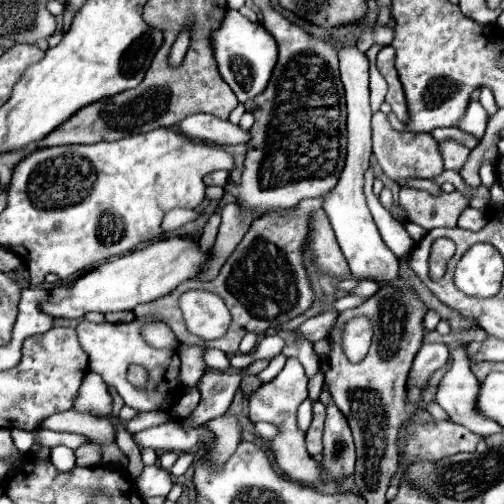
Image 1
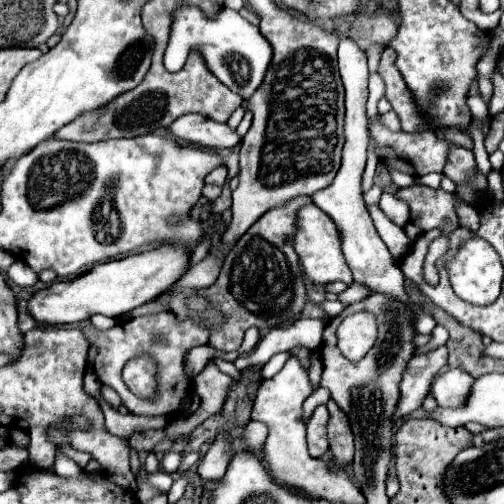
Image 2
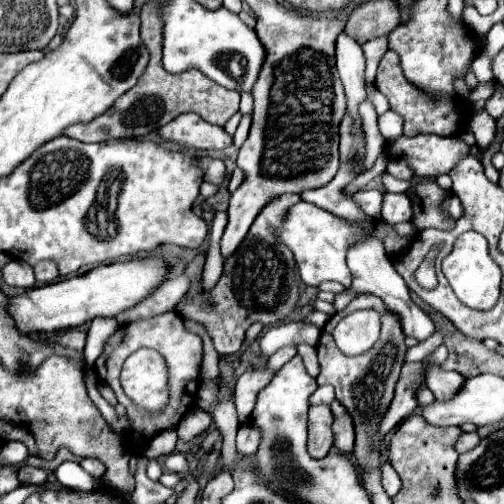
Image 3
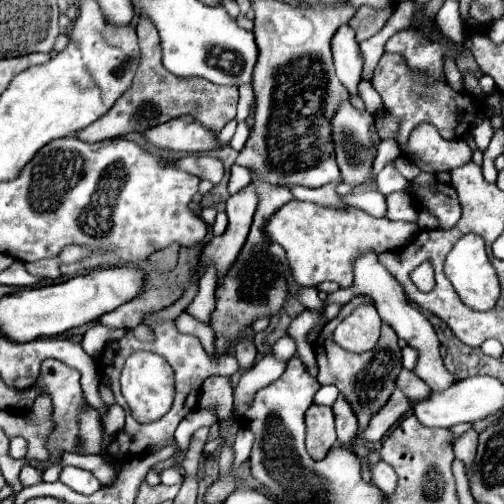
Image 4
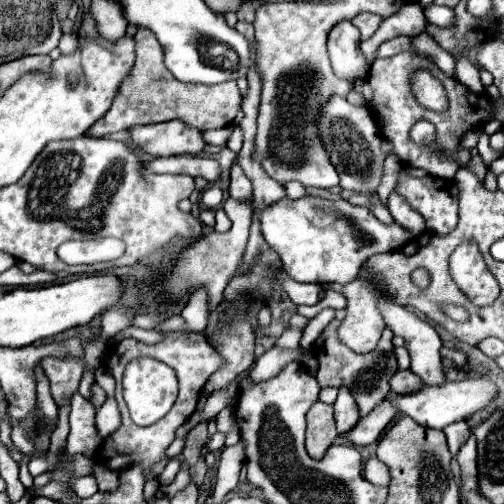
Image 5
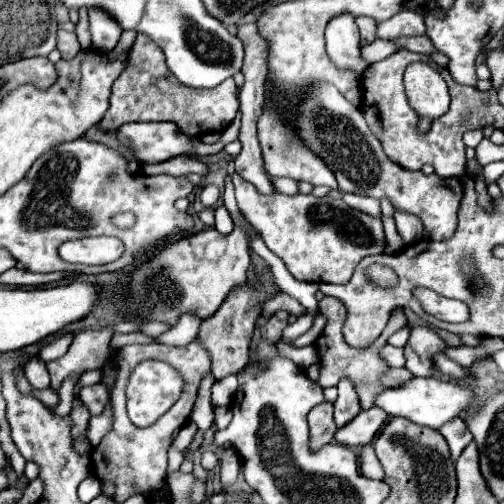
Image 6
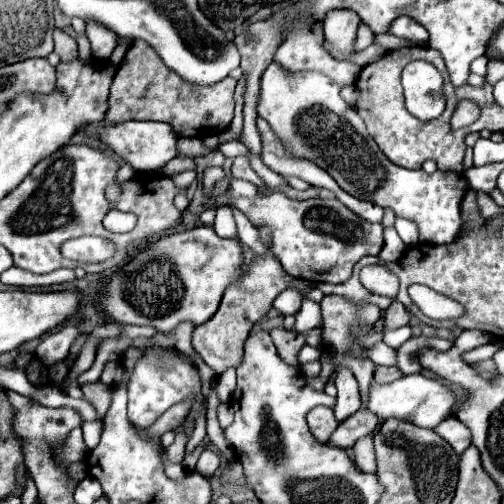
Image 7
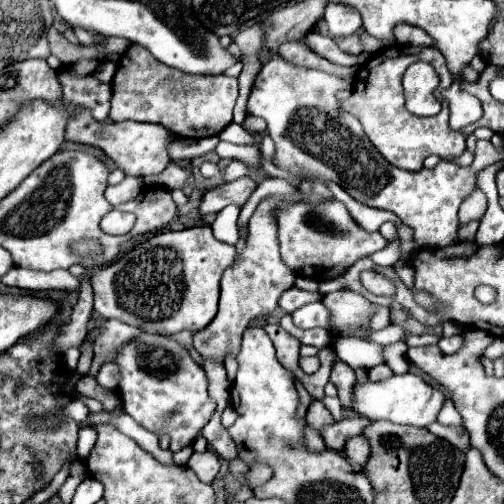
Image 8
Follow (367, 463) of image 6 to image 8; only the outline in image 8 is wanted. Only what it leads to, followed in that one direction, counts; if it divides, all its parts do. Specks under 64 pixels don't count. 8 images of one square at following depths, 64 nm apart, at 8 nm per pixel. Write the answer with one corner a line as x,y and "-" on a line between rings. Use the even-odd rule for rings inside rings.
356,436
352,440
348,440
346,448
344,448
344,454
348,456
350,462
356,462
356,464
364,464
368,462
368,456
370,456
370,444
368,444
368,438
366,436

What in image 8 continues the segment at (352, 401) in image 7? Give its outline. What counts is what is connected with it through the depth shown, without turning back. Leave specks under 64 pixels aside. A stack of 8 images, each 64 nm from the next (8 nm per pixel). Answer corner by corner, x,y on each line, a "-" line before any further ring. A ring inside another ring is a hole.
336,360
330,382
334,382
334,386
338,388
338,398
340,398
342,410
352,410
352,388
356,384
356,376
354,376
352,368
348,368
348,364

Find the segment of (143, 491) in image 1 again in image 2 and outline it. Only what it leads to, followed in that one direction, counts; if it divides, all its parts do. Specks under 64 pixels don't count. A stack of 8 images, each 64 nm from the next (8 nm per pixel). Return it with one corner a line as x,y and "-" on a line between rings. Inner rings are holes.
154,472
154,474
150,474
150,486
154,486
156,490
160,490
160,492
168,492
170,490
170,486
172,486
172,482
174,482
174,476
172,474
168,474
168,472

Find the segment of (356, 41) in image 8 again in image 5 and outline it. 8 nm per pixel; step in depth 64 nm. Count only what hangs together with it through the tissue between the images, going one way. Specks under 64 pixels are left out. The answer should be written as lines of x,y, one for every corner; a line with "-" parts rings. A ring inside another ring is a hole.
362,12
362,14
358,14
354,18
354,26
360,30
362,40
368,40
378,30
380,22
382,22
382,18
378,18
378,16
370,14
370,12

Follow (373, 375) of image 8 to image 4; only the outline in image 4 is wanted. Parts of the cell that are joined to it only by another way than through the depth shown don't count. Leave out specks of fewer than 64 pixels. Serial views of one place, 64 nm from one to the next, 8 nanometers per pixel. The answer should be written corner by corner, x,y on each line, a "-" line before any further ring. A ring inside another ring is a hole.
402,370
400,372
400,376
396,380
396,386
402,388
408,394
408,398
414,400
414,402
426,400
432,394
432,390
414,372
408,372
408,370

